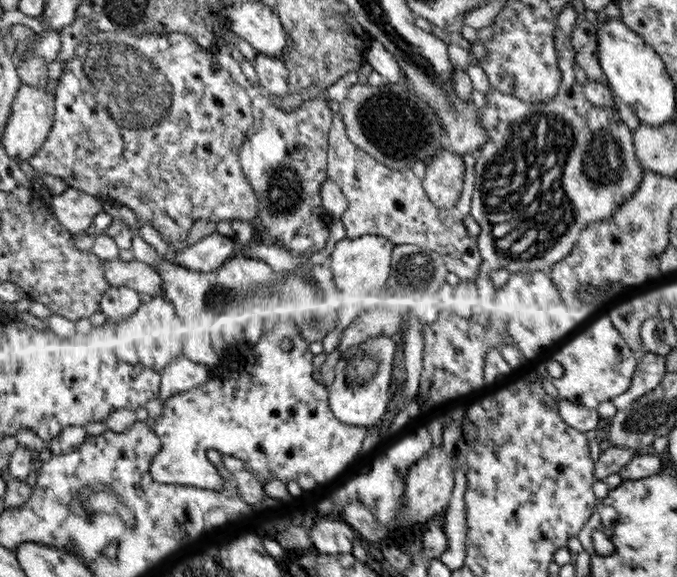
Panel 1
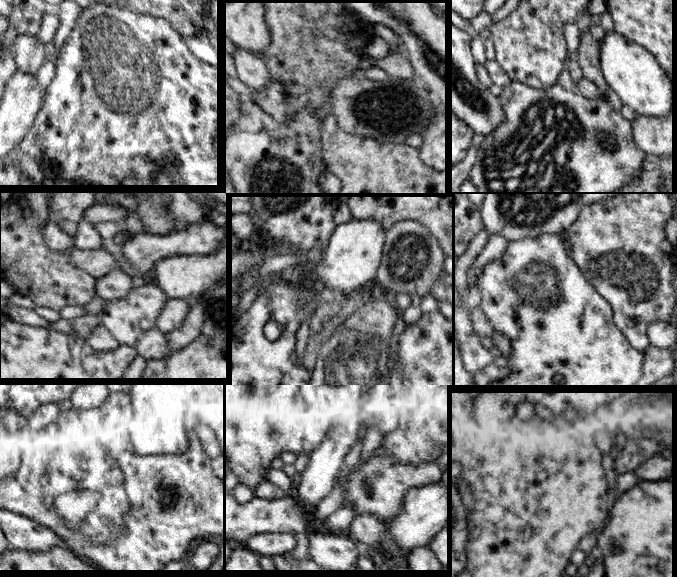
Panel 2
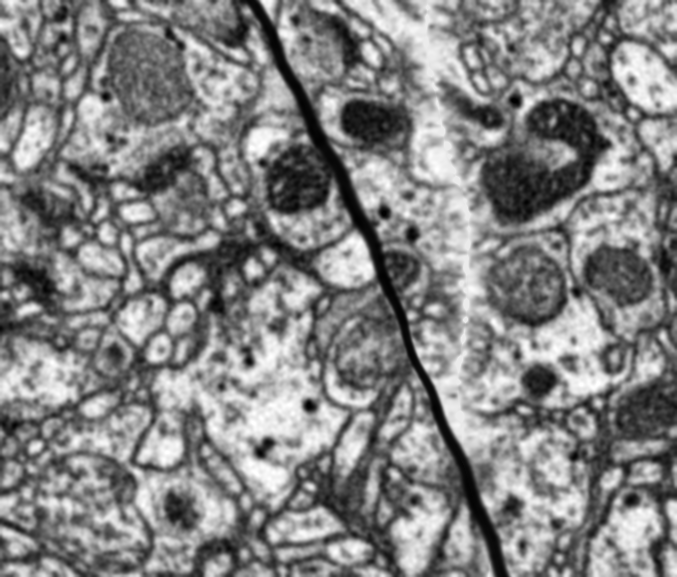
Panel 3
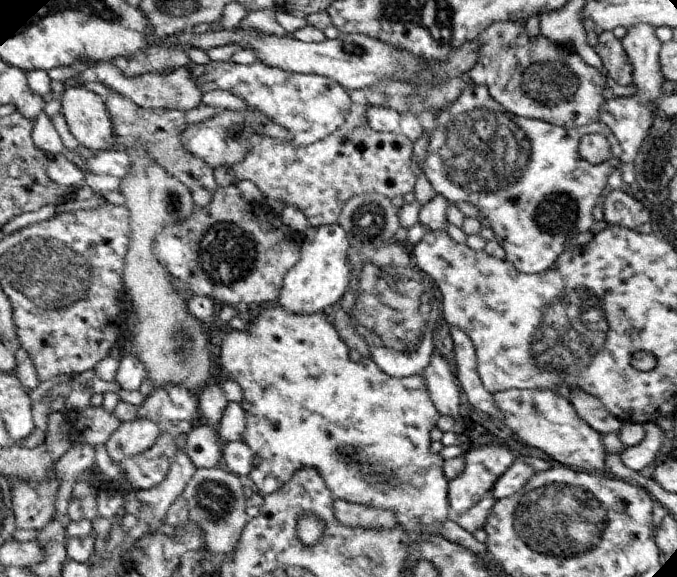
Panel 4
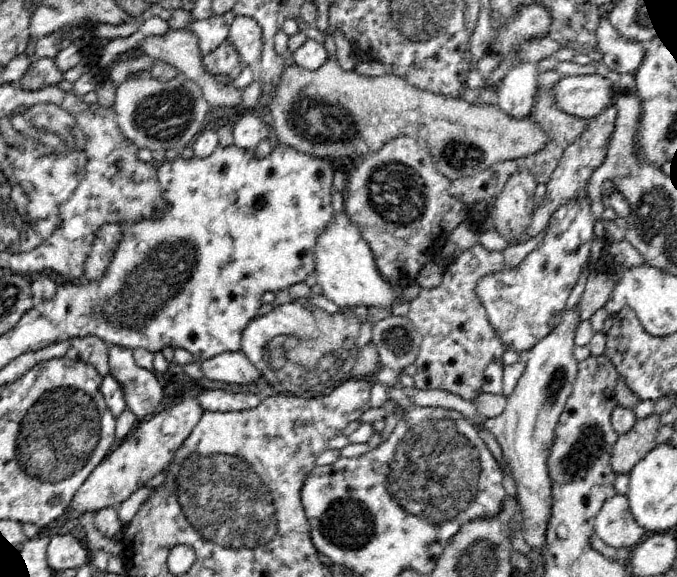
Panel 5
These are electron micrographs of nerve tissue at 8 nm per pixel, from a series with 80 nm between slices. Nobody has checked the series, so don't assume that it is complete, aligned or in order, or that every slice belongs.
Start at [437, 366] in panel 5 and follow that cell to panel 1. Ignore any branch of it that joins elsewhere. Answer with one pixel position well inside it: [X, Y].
[395, 205]

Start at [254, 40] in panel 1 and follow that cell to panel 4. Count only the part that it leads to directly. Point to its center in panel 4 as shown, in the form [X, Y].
[86, 113]

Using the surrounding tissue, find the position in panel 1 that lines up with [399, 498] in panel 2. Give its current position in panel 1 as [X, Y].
[390, 477]

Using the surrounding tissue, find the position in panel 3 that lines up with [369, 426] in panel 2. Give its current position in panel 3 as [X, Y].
[383, 428]

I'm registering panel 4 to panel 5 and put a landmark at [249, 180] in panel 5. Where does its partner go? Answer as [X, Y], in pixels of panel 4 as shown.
[256, 401]

